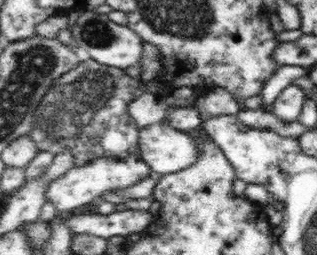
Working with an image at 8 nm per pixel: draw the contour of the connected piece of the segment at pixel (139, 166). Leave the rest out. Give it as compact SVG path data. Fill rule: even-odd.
M136 148L136 152L133 152L128 159L122 159L120 162L106 158L93 160L92 163L84 164L81 167L73 166L62 176L47 184L44 196L47 201L50 200L54 204L56 212L68 212L82 205L92 204L96 197L100 197L106 192L127 189L142 179L150 177L150 174L154 173L148 164L142 160L139 148Z

